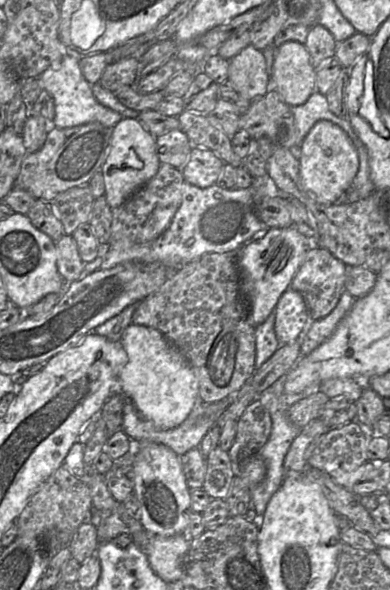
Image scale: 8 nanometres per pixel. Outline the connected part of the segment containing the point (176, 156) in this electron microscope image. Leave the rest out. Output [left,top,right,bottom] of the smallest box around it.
[156,130,192,169]

